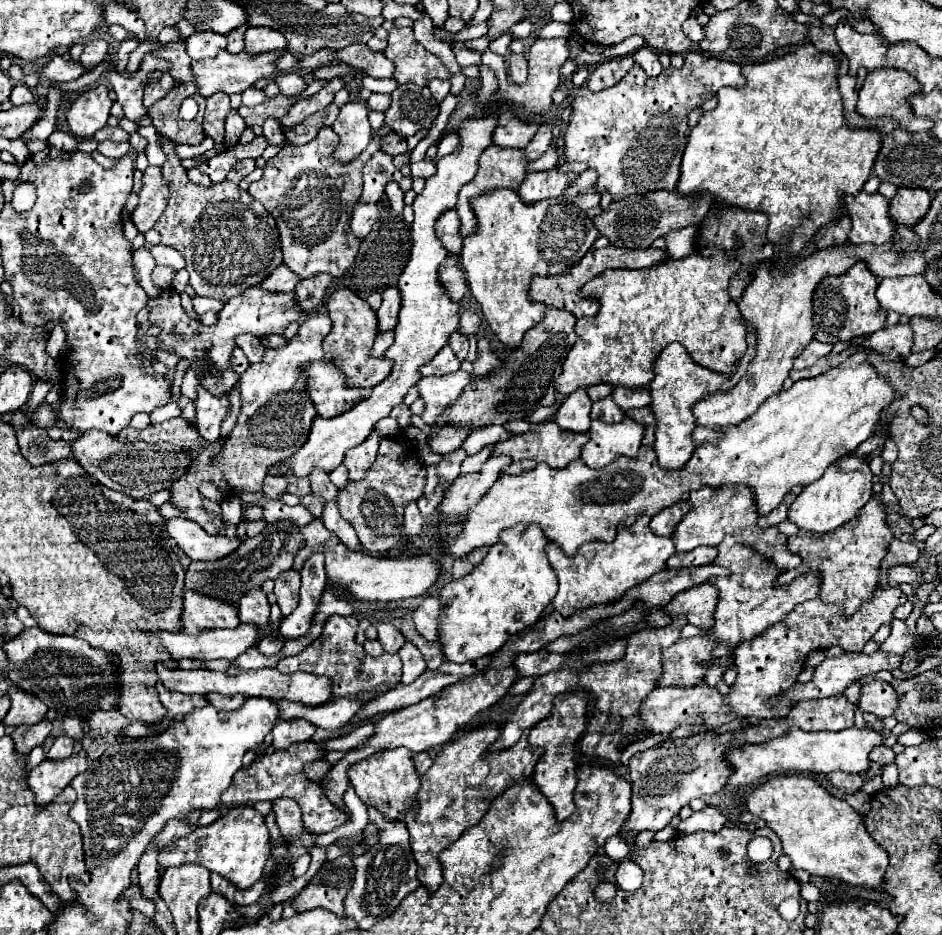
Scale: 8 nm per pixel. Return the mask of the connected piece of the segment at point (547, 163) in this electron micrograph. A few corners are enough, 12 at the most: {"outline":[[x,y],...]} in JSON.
{"outline":[[550,147],[526,173],[546,171],[558,163],[558,153]]}

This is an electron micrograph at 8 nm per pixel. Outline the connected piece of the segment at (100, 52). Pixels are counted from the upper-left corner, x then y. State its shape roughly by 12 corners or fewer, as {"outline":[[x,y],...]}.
{"outline":[[104,39],[86,43],[78,63],[96,67],[108,55]]}

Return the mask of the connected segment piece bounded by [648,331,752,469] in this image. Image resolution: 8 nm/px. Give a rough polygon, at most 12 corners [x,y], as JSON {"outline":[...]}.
{"outline":[[680,343],[654,361],[648,385],[656,419],[654,453],[662,469],[690,459],[690,405],[732,387],[732,379],[698,365]]}

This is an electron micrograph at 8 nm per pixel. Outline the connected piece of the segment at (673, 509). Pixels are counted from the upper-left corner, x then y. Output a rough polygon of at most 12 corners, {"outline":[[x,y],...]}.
{"outline":[[688,501],[664,507],[652,517],[650,529],[670,537],[682,515],[690,509]]}

